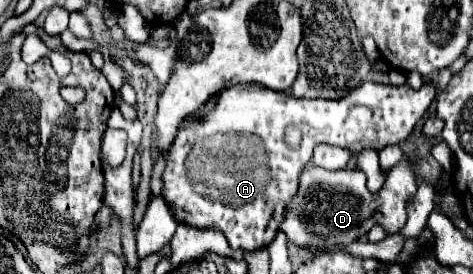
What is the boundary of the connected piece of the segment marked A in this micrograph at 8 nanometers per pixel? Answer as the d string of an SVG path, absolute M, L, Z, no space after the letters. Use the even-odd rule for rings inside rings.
M250 83L250 85L234 85L232 89L226 89L224 93L220 93L220 97L216 97L216 101L212 101L212 105L208 105L208 109L204 109L204 115L200 121L184 121L184 125L180 125L178 129L178 135L174 139L174 145L166 157L166 169L164 169L164 187L166 187L166 201L174 213L174 217L178 219L178 223L186 223L186 225L196 225L198 229L206 229L208 225L216 225L224 237L228 239L230 247L232 249L260 249L260 245L268 245L276 231L278 231L278 225L284 217L284 205L296 195L296 185L298 185L298 177L302 173L302 169L308 165L310 157L312 157L312 149L318 145L318 143L328 143L328 145L338 145L338 147L344 147L344 149L350 149L350 151L364 151L364 149L374 149L374 151L380 151L384 149L386 145L394 145L394 143L402 143L414 129L414 125L422 119L424 111L430 107L432 99L436 95L436 85L434 83L424 83L420 89L412 89L408 83L400 85L400 87L394 87L394 85L378 85L378 83L364 83L364 85L358 85L356 89L352 89L348 95L344 95L342 99L336 99L336 101L328 101L328 99L296 99L296 97L290 97L288 93L280 93L280 91L272 91L272 89L264 89L262 85L256 85L256 83ZM294 125L300 129L300 143L296 147L290 147L286 143L286 129Z

